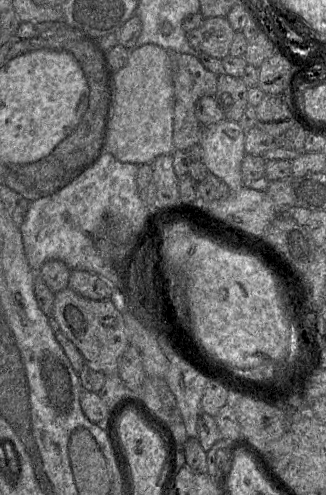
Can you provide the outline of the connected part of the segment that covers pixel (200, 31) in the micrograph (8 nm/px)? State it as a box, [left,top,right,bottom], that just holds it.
[186,17,235,60]

